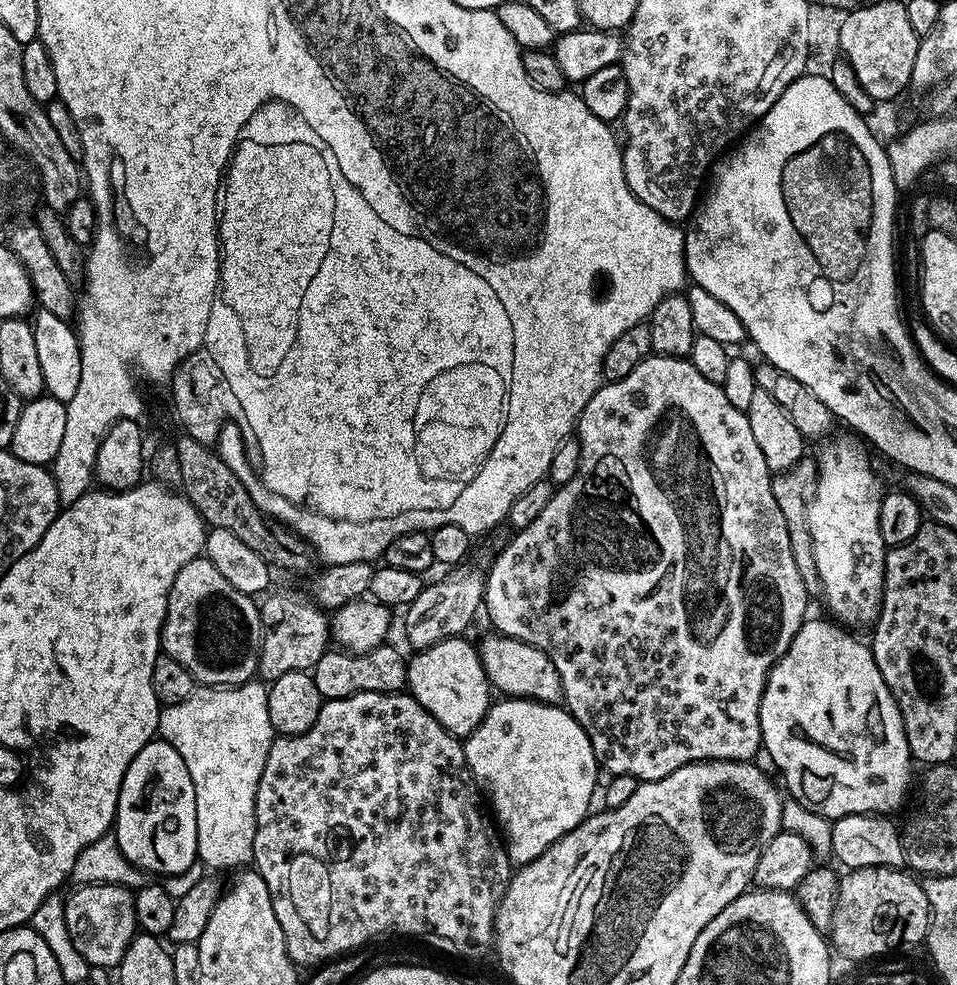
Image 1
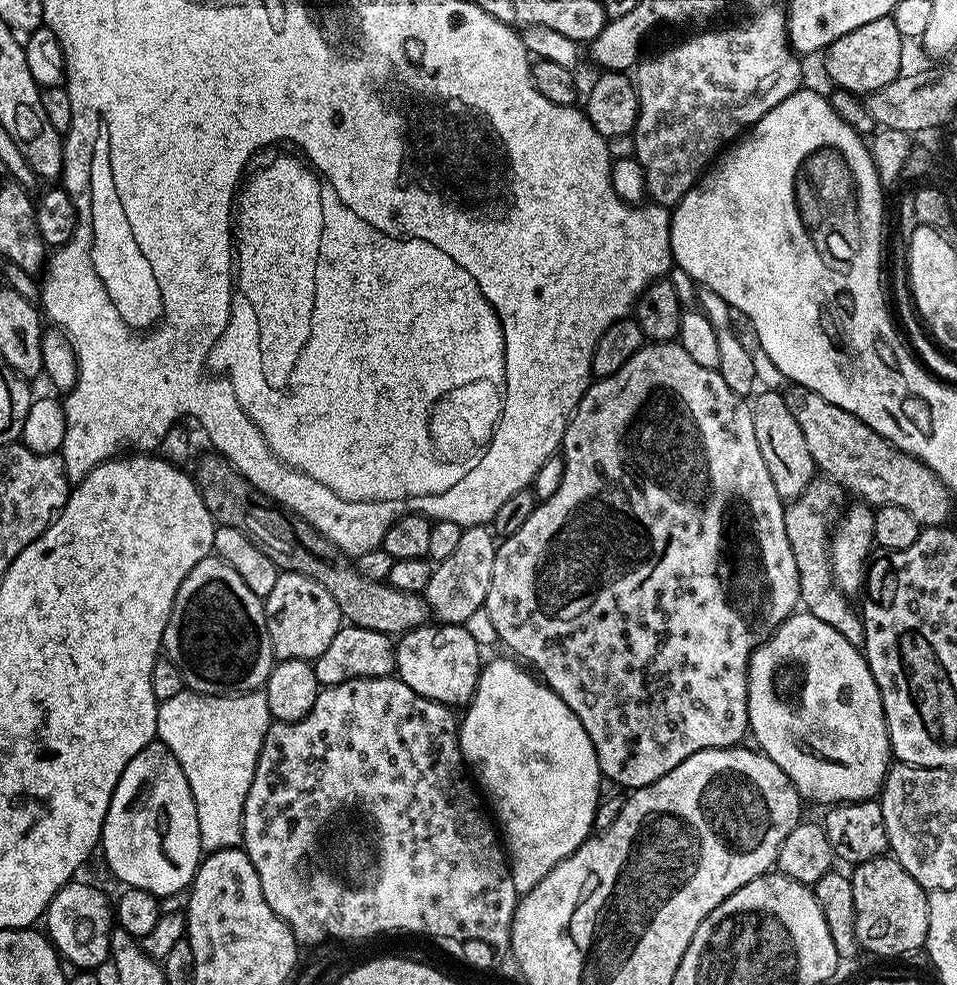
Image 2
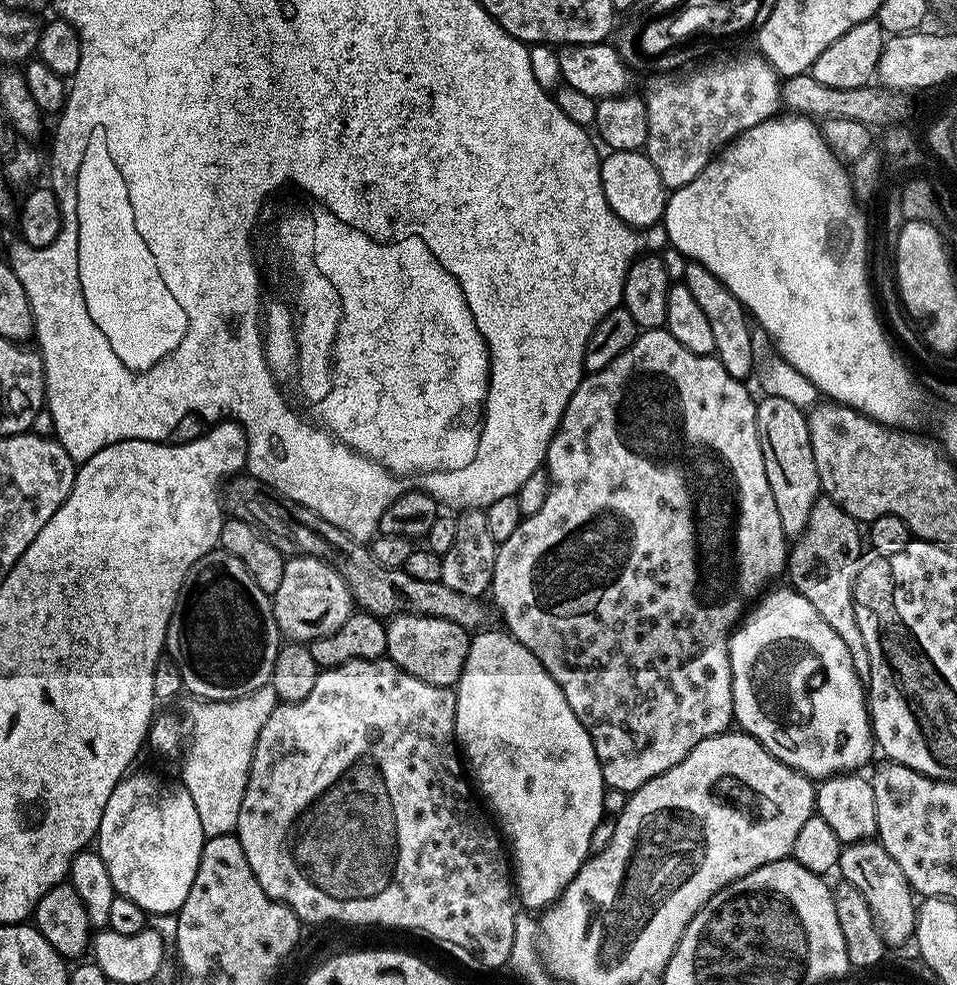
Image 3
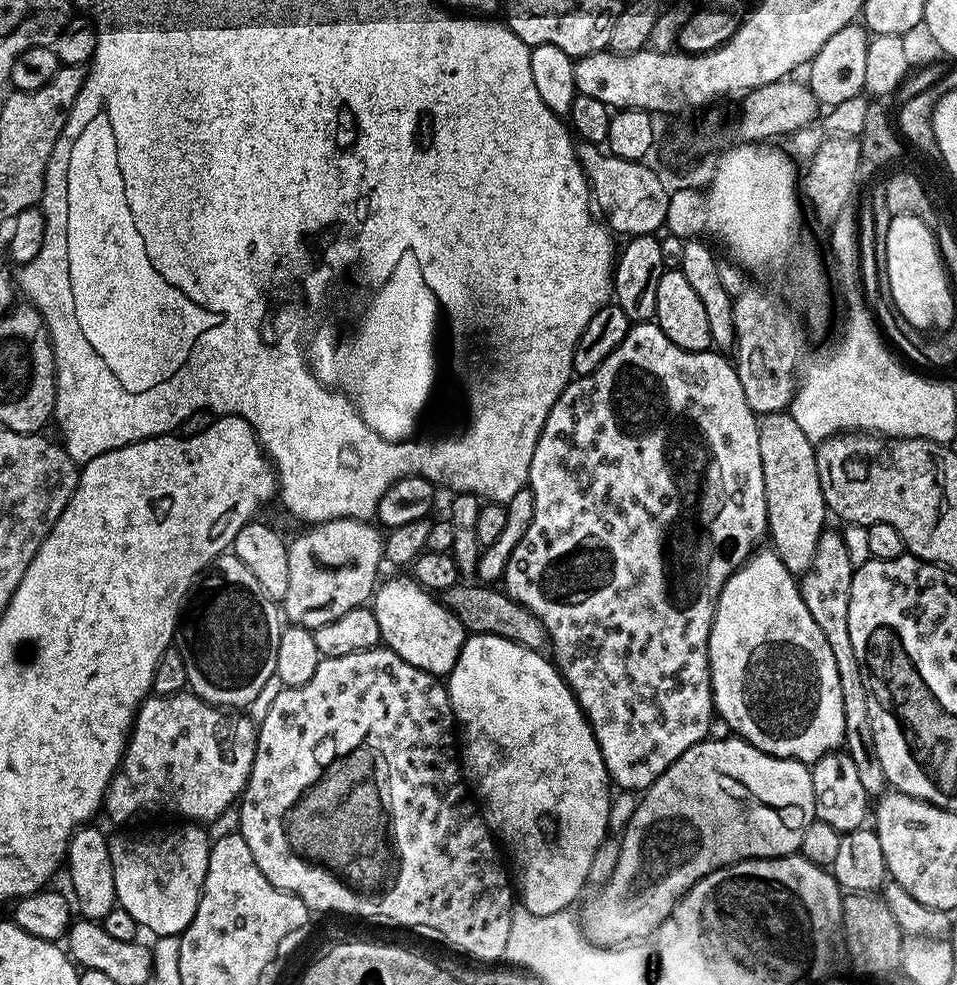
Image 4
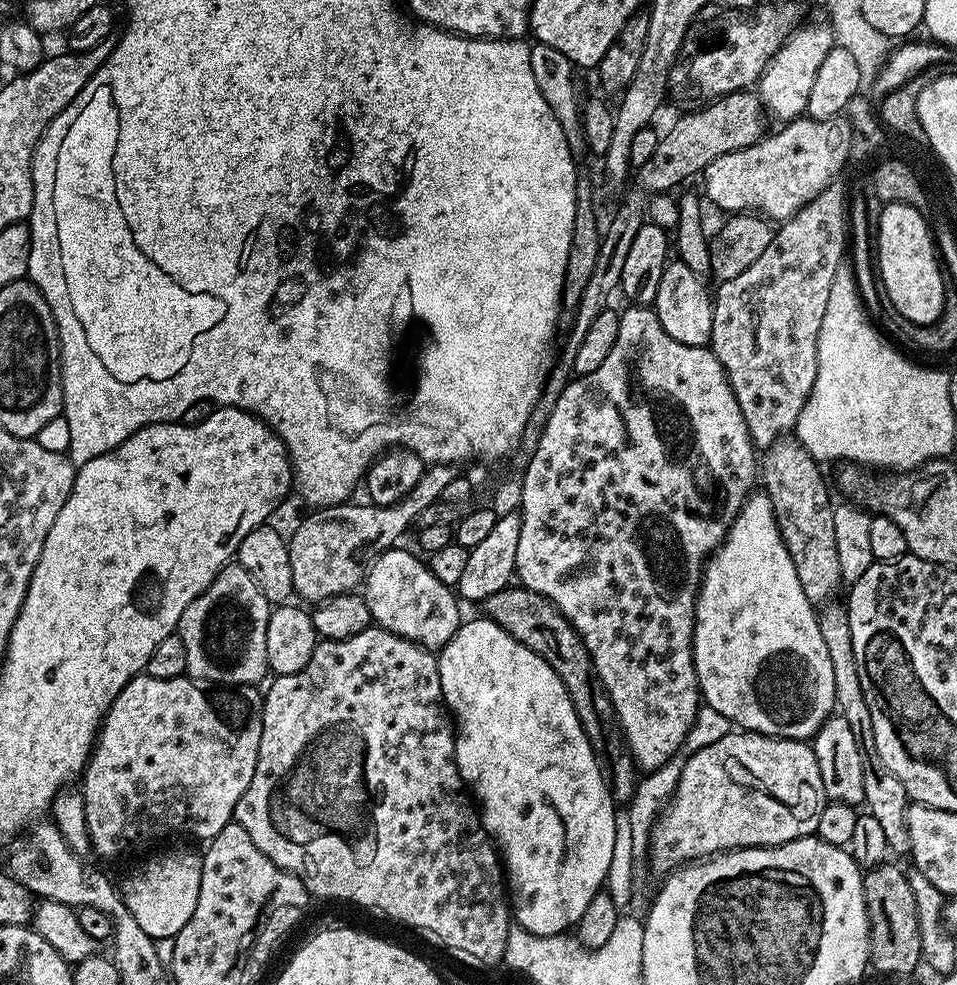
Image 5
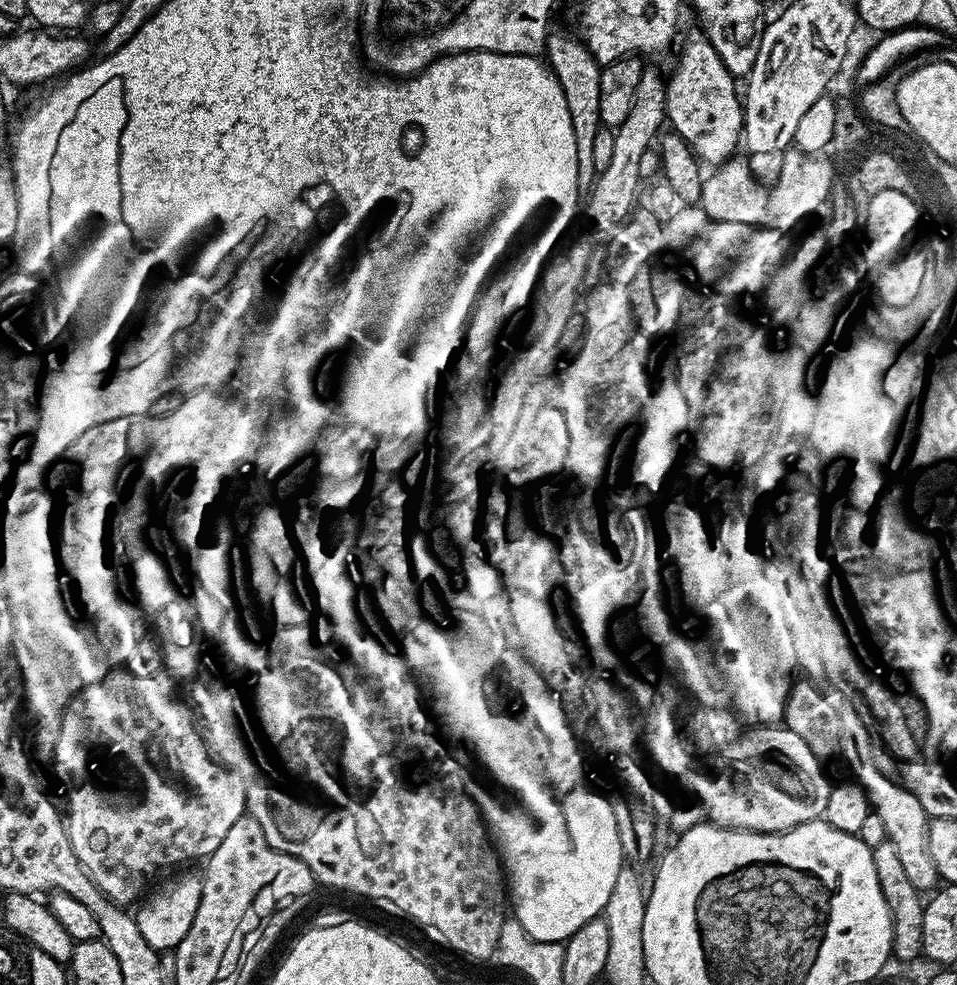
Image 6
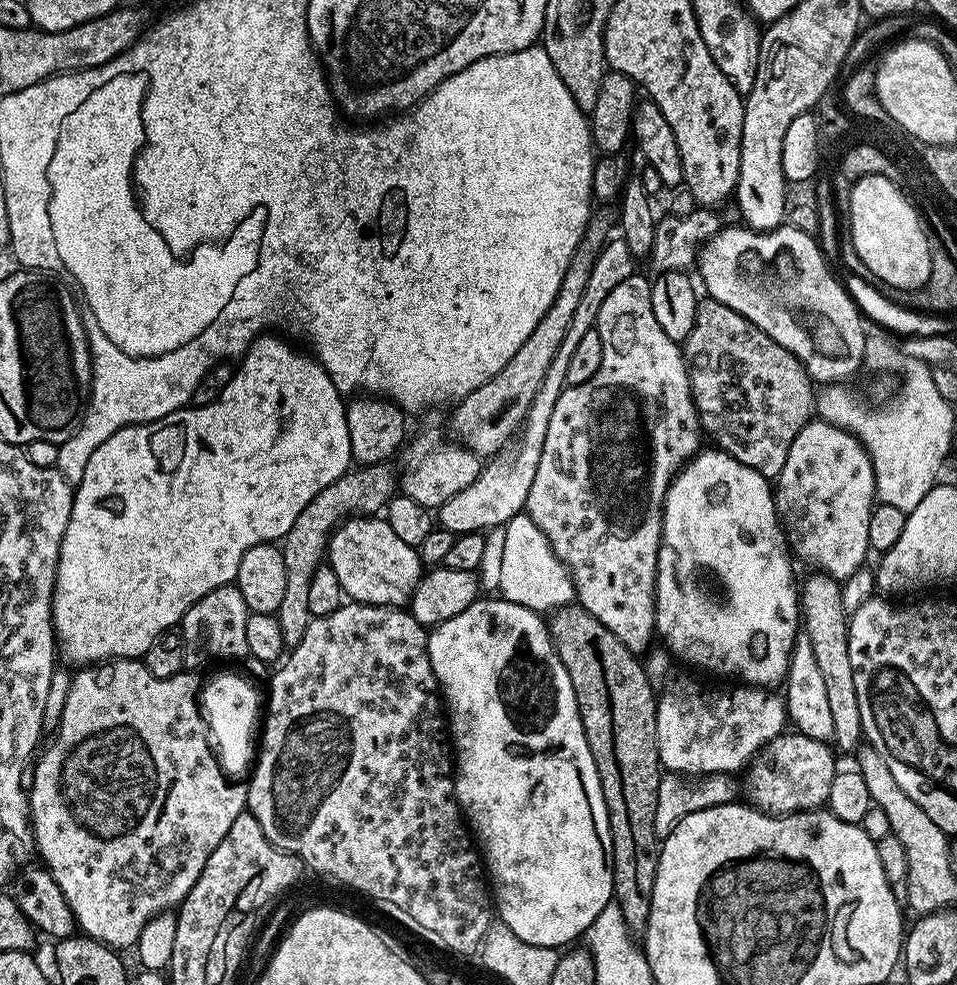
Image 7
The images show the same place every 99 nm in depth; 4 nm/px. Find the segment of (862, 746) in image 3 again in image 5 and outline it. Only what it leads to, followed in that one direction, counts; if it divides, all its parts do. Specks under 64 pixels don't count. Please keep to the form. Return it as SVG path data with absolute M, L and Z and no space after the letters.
M756 490L748 497L735 522L728 528L719 548L708 557L703 577L700 581L700 592L696 596L696 625L692 635L692 657L694 670L698 674L700 694L705 705L713 707L725 716L733 725L743 731L756 732L759 736L777 736L783 740L811 741L816 731L823 726L825 720L833 715L837 707L836 691L834 690L834 666L830 666L830 654L826 651L826 642L822 642L822 630L817 609L802 594L802 582L798 582L798 574L794 570L794 562L786 550L780 537L778 522L774 518L774 510L770 506L770 498L763 490Z

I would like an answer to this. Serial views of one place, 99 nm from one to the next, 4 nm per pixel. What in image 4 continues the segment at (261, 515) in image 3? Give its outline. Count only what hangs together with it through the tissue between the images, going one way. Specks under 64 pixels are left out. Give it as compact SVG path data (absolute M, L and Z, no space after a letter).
M461 582L443 593L442 599L450 611L462 621L469 633L489 632L507 640L518 642L527 648L544 650L549 647L548 632L542 622L526 606L519 604L513 596L496 586L485 586L480 582Z

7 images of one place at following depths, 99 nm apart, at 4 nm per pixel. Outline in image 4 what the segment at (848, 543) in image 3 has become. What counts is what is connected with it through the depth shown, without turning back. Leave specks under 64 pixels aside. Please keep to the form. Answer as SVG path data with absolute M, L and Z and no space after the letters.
M826 530L822 538L818 538L818 550L814 550L814 562L799 577L800 593L802 602L806 602L806 610L818 622L818 628L822 634L826 634L826 642L834 650L834 660L840 667L840 681L844 686L844 702L848 713L848 731L846 733L846 751L854 758L858 766L858 774L862 777L862 786L866 786L869 797L876 798L885 791L886 781L882 762L878 762L878 750L874 748L874 726L870 718L870 702L872 697L868 694L868 681L866 673L860 663L858 654L854 652L854 646L850 640L850 586L852 585L853 564L850 560L850 553L846 548L846 542L843 540L843 534L840 530Z

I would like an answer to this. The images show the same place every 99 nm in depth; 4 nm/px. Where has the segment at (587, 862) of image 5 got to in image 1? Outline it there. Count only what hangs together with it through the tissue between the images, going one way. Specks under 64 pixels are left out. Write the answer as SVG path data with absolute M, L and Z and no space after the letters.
M497 699L463 745L472 779L486 793L491 815L502 833L504 847L513 865L534 862L534 858L541 856L551 844L558 842L558 838L574 830L574 826L590 815L592 795L598 792L596 755L586 730L567 708L537 700Z

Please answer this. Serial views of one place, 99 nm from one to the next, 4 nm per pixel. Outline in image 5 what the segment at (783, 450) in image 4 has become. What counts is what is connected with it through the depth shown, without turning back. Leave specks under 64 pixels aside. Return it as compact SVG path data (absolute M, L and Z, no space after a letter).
M788 434L781 436L762 456L762 490L770 498L780 537L794 562L798 582L802 582L802 594L814 606L829 603L842 588L834 538L834 501L820 468L800 441Z

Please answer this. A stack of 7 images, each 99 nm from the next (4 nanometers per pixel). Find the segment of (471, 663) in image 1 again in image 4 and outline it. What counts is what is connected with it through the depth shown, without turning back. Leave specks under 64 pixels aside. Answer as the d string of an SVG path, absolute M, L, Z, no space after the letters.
M411 575L392 576L377 587L370 607L374 618L378 618L383 647L394 650L410 666L418 666L433 676L447 677L464 645L466 629L439 595L423 588Z

